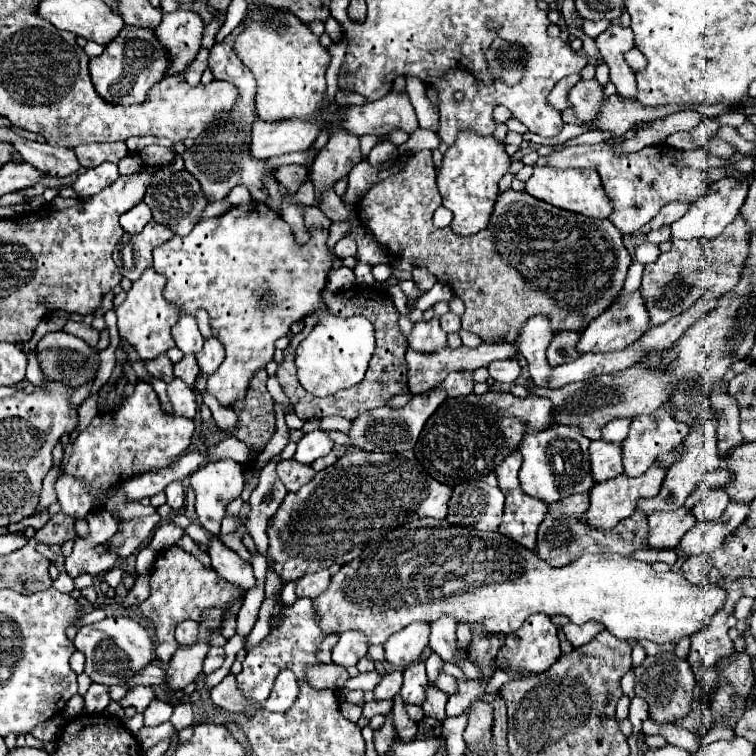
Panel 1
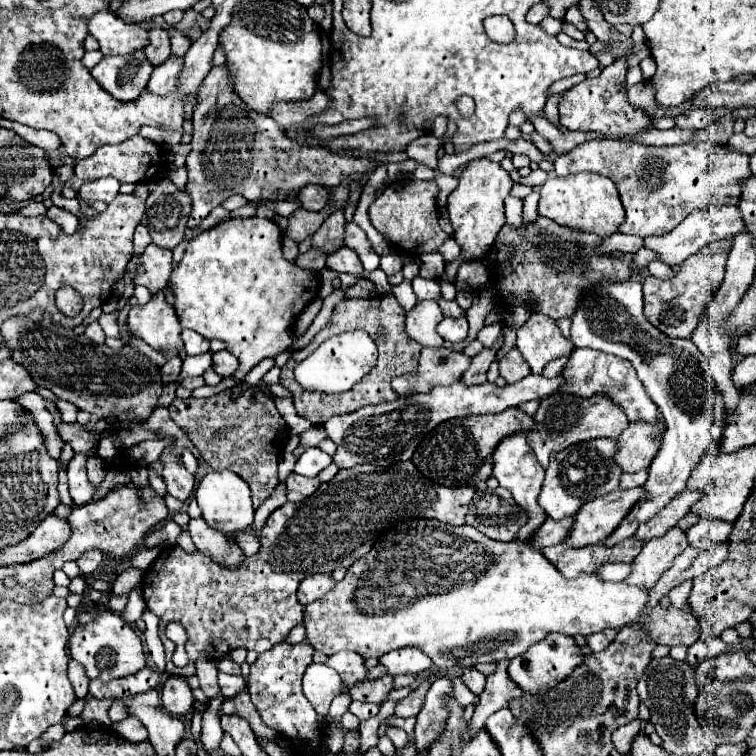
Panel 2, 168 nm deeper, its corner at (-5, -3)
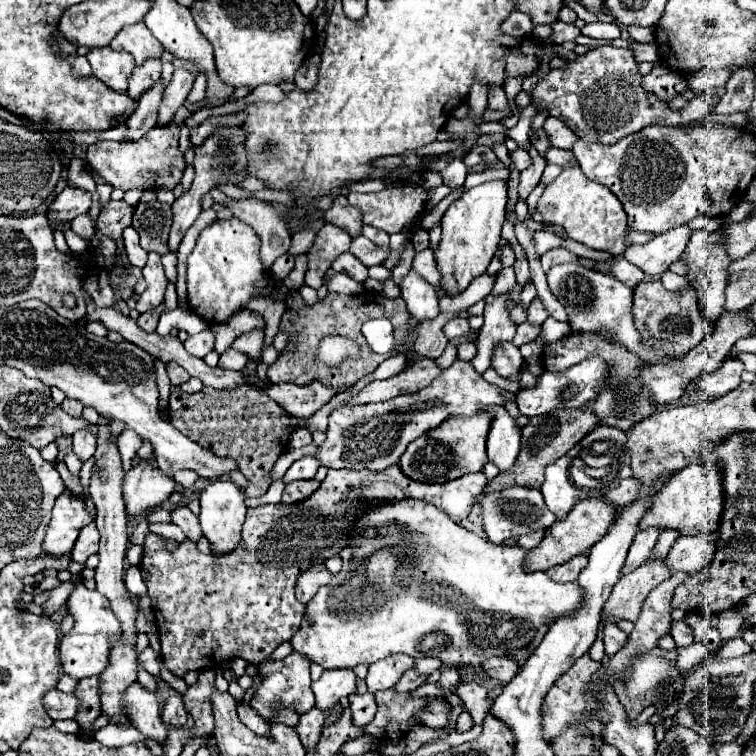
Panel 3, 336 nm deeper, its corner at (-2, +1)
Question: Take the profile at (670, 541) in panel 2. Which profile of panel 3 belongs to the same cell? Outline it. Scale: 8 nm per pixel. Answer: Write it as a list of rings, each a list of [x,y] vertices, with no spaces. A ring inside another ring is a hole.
[[[650,558],[634,572],[624,574],[614,586],[610,598],[604,604],[602,614],[612,618],[626,618],[634,622],[640,614],[640,606],[648,592],[670,578],[666,558]]]

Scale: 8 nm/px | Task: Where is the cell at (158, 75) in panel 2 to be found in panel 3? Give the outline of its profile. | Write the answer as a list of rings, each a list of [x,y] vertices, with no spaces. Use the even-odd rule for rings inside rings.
[[[160,78],[152,88],[148,88],[148,92],[144,92],[144,96],[140,96],[136,112],[126,122],[128,126],[126,140],[138,140],[144,136],[144,132],[156,126],[158,106],[160,106],[162,96],[164,96],[164,82]]]

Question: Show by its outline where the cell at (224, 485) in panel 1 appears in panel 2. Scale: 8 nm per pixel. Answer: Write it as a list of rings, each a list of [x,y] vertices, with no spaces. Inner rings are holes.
[[[223,470],[223,472],[211,472],[207,474],[199,488],[195,490],[195,498],[199,508],[203,510],[203,520],[219,530],[219,532],[237,532],[249,524],[253,524],[253,506],[251,506],[251,492],[247,488],[247,482],[241,480],[237,474],[233,474],[231,470]]]

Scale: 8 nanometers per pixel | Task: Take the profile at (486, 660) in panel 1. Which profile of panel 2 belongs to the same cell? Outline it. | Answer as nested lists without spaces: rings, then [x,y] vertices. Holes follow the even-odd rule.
[[[501,660],[497,664],[497,670],[487,676],[487,684],[485,684],[485,690],[483,694],[479,696],[479,704],[475,708],[475,714],[469,722],[469,732],[463,734],[463,738],[467,740],[473,732],[479,732],[483,726],[485,726],[485,720],[505,708],[509,704],[509,700],[515,700],[519,694],[523,694],[523,690],[513,682],[509,680],[509,674],[507,674],[507,666],[509,666],[509,660]]]

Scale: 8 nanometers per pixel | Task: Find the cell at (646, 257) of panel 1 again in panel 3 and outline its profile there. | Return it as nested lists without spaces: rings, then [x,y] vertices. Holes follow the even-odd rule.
[[[662,272],[660,274],[660,282],[664,284],[666,290],[682,290],[686,286],[686,278],[684,276],[676,276],[674,272]]]

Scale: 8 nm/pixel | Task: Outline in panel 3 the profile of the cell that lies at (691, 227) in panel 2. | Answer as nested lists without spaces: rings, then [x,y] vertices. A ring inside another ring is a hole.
[[[680,224],[668,232],[654,236],[642,246],[630,246],[624,252],[624,258],[640,266],[648,276],[660,276],[670,268],[674,260],[684,254],[690,236],[692,228],[688,228],[688,224]]]

